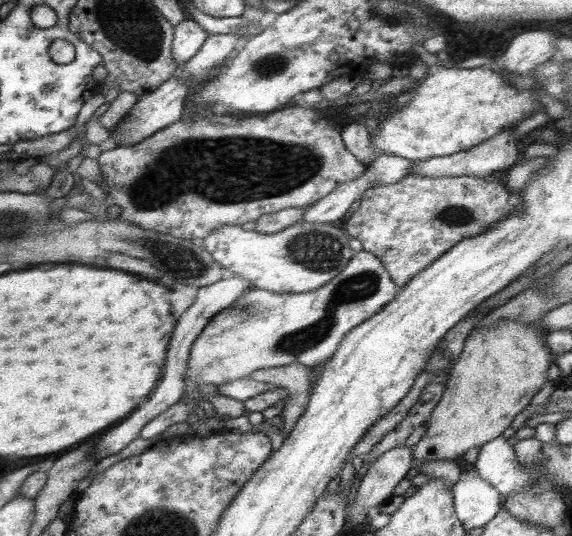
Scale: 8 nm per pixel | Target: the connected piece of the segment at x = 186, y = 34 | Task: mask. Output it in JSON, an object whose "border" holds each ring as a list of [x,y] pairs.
{"border":[[[186,18],[173,27],[172,58],[179,66],[186,64],[203,46],[209,32],[194,19]]]}

